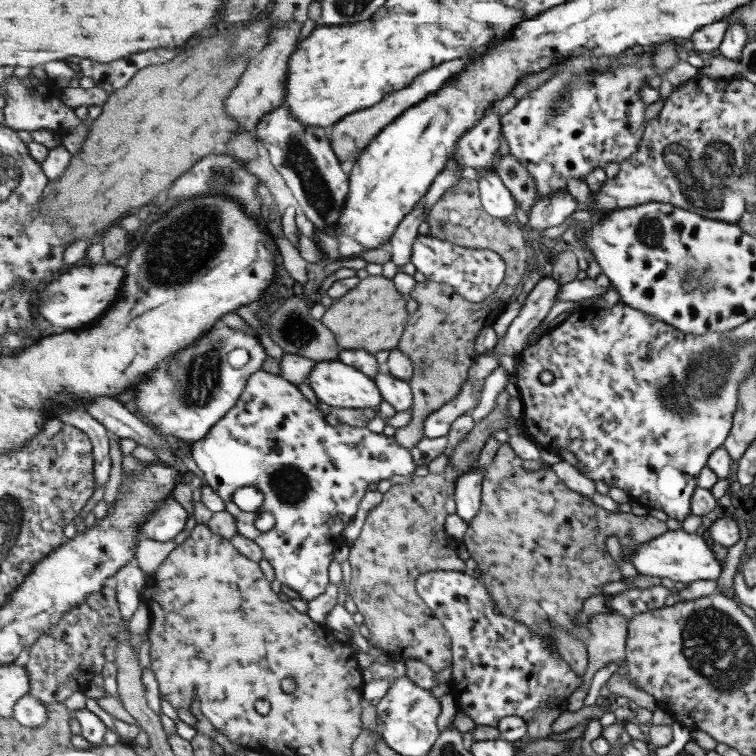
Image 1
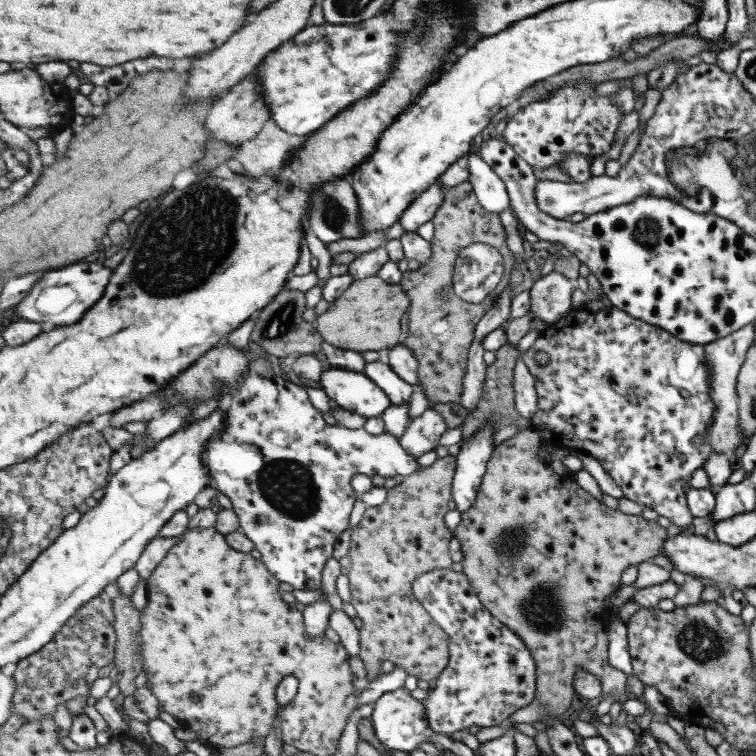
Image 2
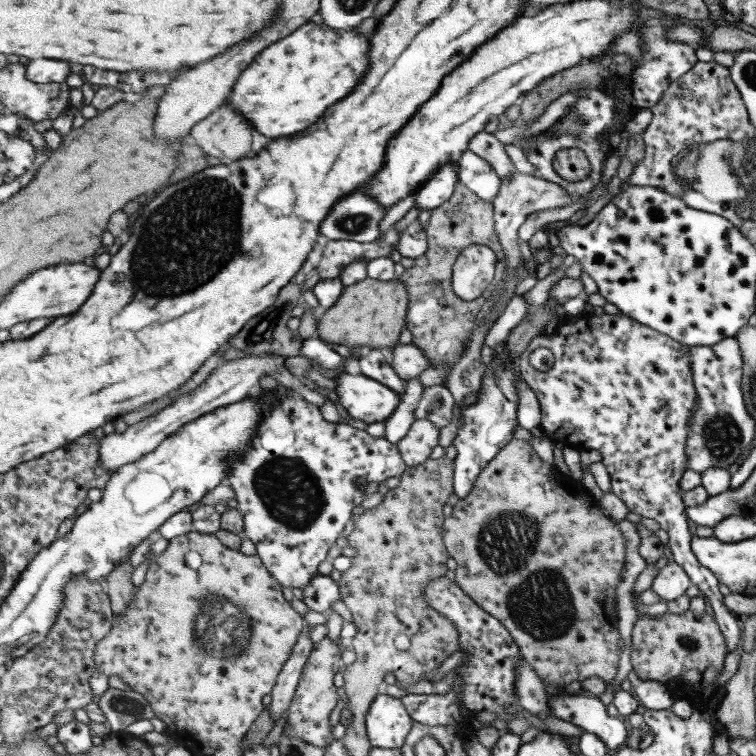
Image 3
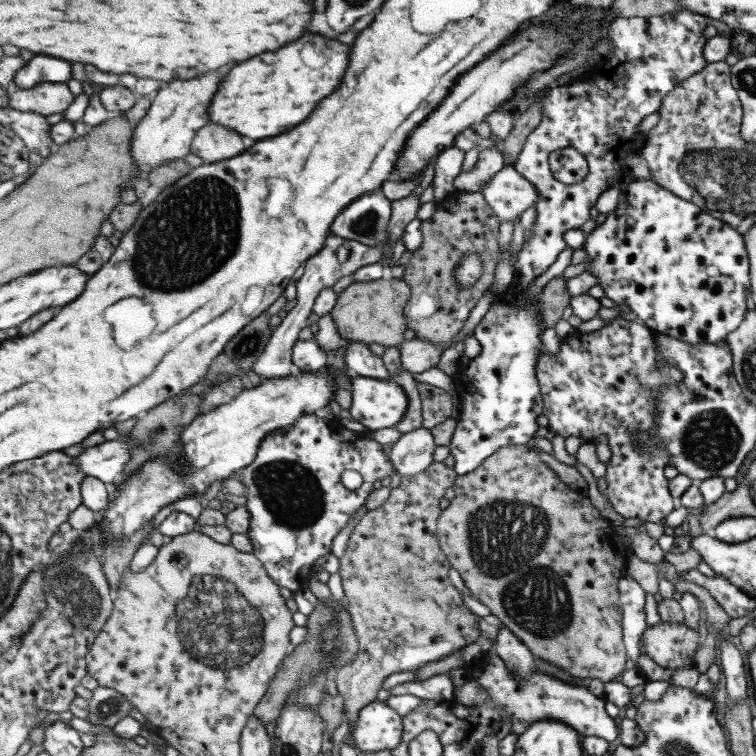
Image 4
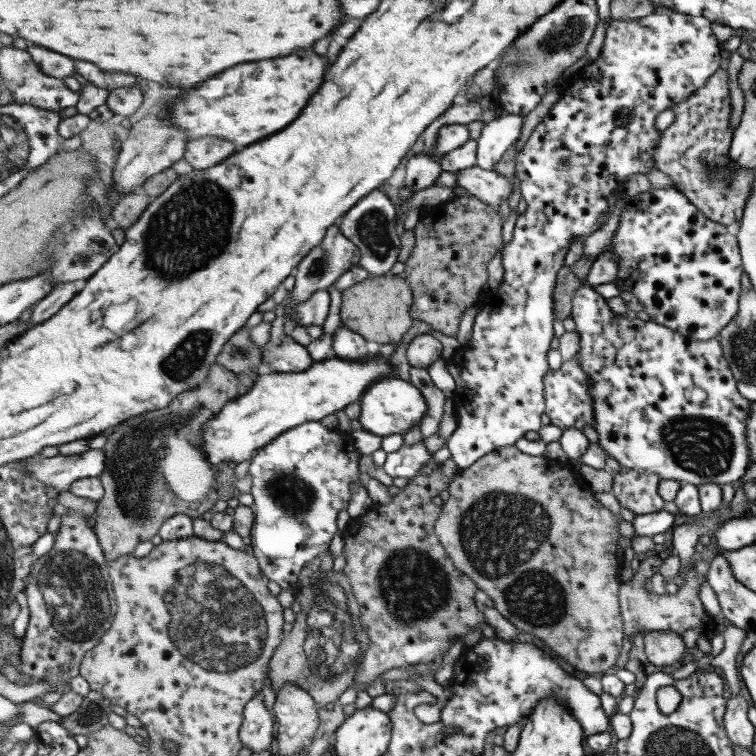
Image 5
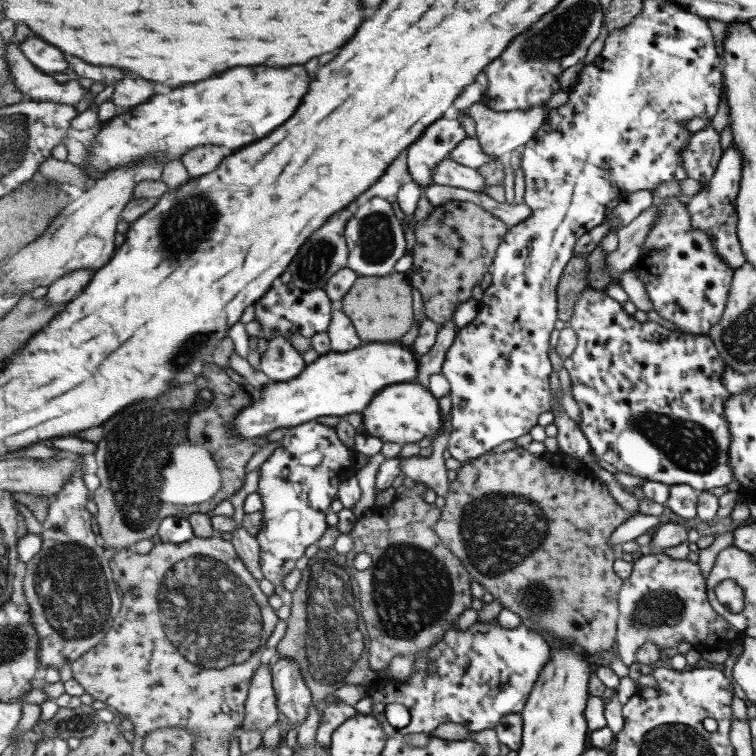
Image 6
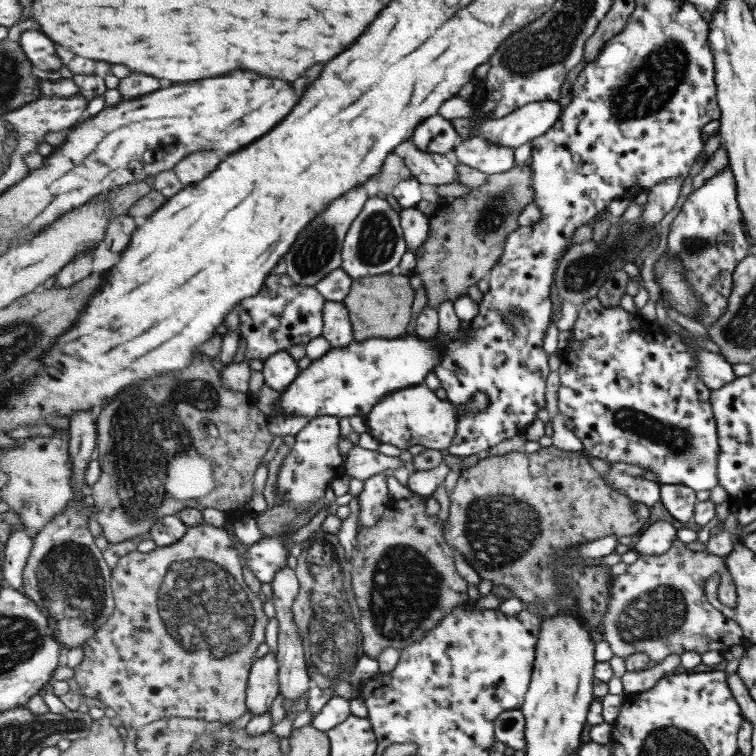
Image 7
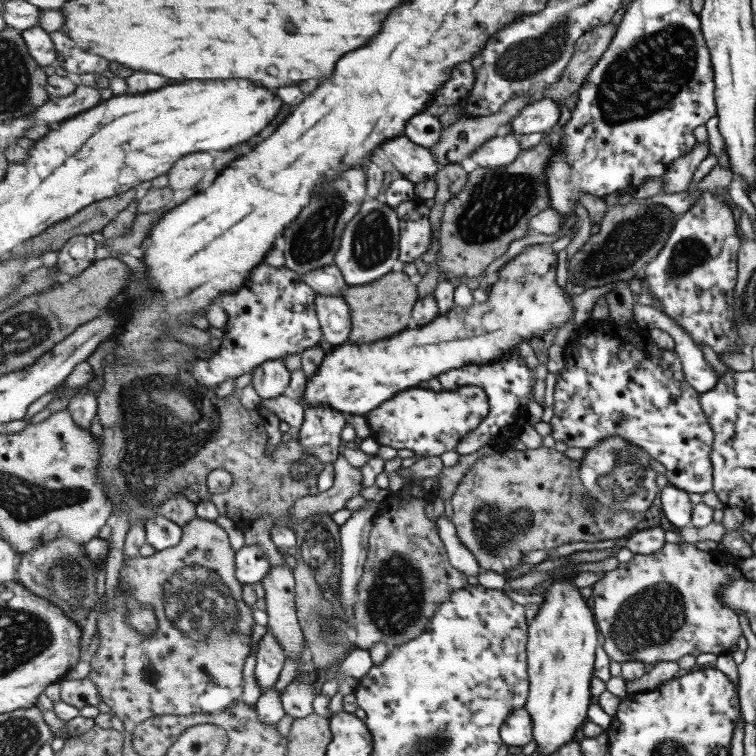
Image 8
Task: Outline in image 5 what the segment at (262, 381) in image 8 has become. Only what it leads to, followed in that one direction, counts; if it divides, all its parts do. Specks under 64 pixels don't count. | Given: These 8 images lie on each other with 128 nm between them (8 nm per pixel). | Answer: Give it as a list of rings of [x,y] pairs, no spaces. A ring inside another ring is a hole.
[[[282,299],[273,308],[274,320],[270,322],[269,339],[263,346],[263,362],[275,369],[276,373],[289,374],[306,372],[316,362],[311,351],[287,333],[285,308]]]

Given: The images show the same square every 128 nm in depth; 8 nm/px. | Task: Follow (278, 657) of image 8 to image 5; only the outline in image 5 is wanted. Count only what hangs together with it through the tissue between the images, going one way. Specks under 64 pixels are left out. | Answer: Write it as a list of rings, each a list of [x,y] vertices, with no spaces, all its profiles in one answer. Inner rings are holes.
[[[261,692],[251,700],[250,704],[247,704],[241,737],[244,746],[251,748],[255,754],[269,750],[273,744],[273,738],[276,738],[275,722],[263,702]]]

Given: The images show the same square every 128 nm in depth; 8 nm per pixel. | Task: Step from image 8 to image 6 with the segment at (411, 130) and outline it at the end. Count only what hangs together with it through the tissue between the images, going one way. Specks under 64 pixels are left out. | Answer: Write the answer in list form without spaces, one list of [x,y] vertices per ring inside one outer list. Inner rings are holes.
[[[458,119],[437,120],[422,138],[408,148],[408,166],[414,181],[421,186],[433,184],[436,167],[450,157],[457,145],[468,138],[468,133]]]

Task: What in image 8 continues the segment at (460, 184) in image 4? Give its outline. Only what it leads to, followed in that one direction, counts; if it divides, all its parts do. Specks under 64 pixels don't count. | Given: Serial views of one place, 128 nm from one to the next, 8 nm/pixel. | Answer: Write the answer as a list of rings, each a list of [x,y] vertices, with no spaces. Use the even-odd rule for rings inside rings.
[[[551,98],[538,99],[529,104],[519,115],[511,120],[507,132],[516,135],[548,133],[561,118],[558,102]]]

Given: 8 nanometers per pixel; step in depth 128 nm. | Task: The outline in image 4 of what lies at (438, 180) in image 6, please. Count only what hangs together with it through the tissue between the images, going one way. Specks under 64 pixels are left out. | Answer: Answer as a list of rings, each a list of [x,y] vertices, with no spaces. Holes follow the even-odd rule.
[[[506,166],[493,176],[481,193],[503,222],[519,220],[521,214],[539,202],[539,189],[514,166]]]

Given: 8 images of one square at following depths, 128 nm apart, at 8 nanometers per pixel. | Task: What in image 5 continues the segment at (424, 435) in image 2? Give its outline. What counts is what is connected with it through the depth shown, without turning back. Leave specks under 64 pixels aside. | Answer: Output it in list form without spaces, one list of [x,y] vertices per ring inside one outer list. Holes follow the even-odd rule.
[[[418,441],[414,444],[404,444],[401,449],[387,454],[383,470],[392,478],[412,479],[421,475],[421,470],[434,460],[434,454],[429,452],[425,442]]]

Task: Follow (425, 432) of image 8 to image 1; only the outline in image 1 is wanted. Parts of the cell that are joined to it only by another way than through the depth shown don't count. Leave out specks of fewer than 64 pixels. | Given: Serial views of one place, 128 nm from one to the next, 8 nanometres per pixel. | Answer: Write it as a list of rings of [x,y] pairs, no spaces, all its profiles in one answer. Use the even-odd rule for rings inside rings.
[[[343,361],[318,362],[309,376],[309,381],[309,386],[316,396],[335,408],[379,408],[383,403],[384,396],[377,382]]]

